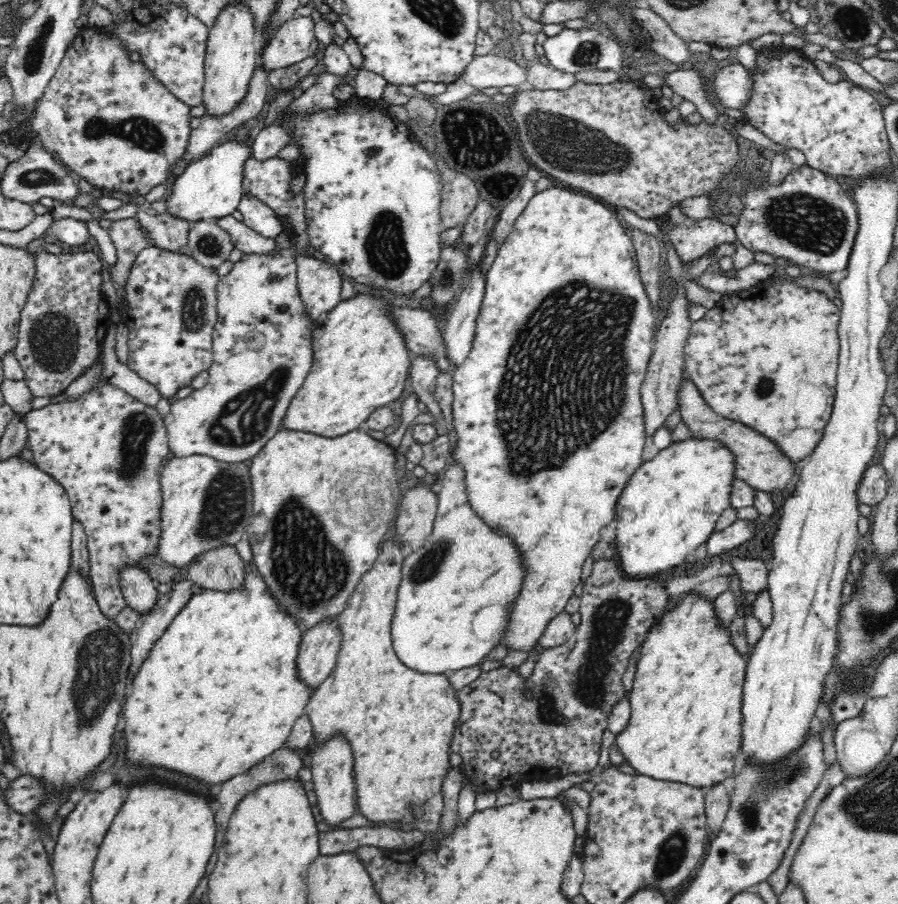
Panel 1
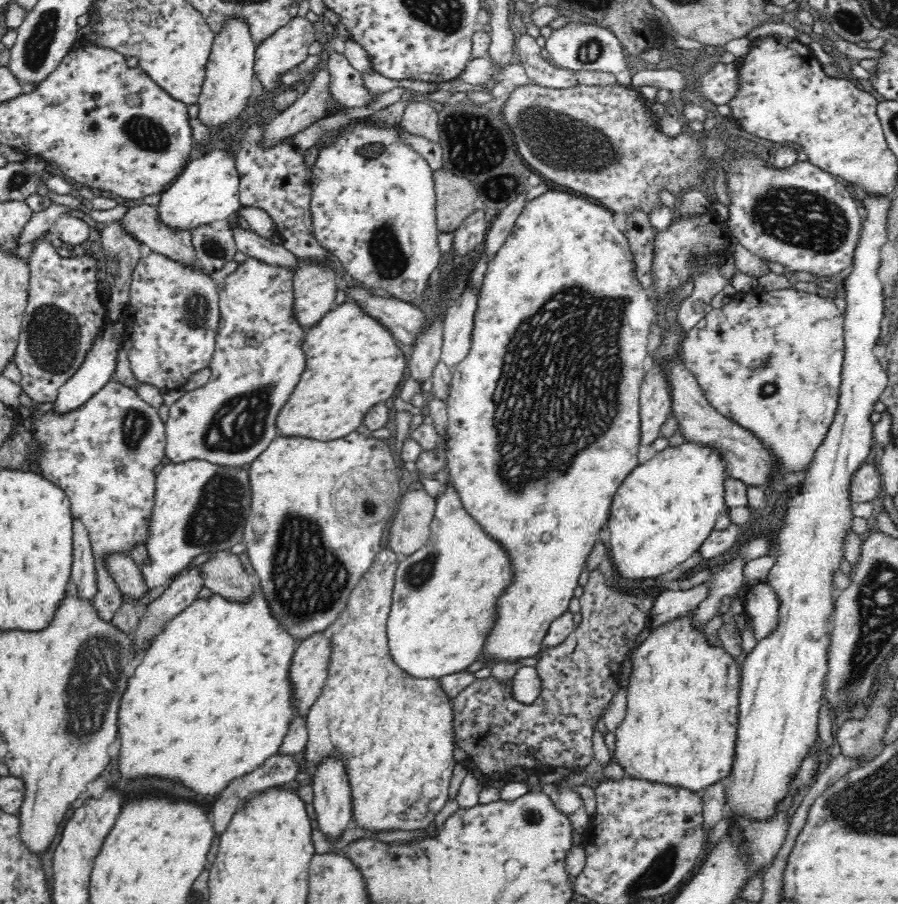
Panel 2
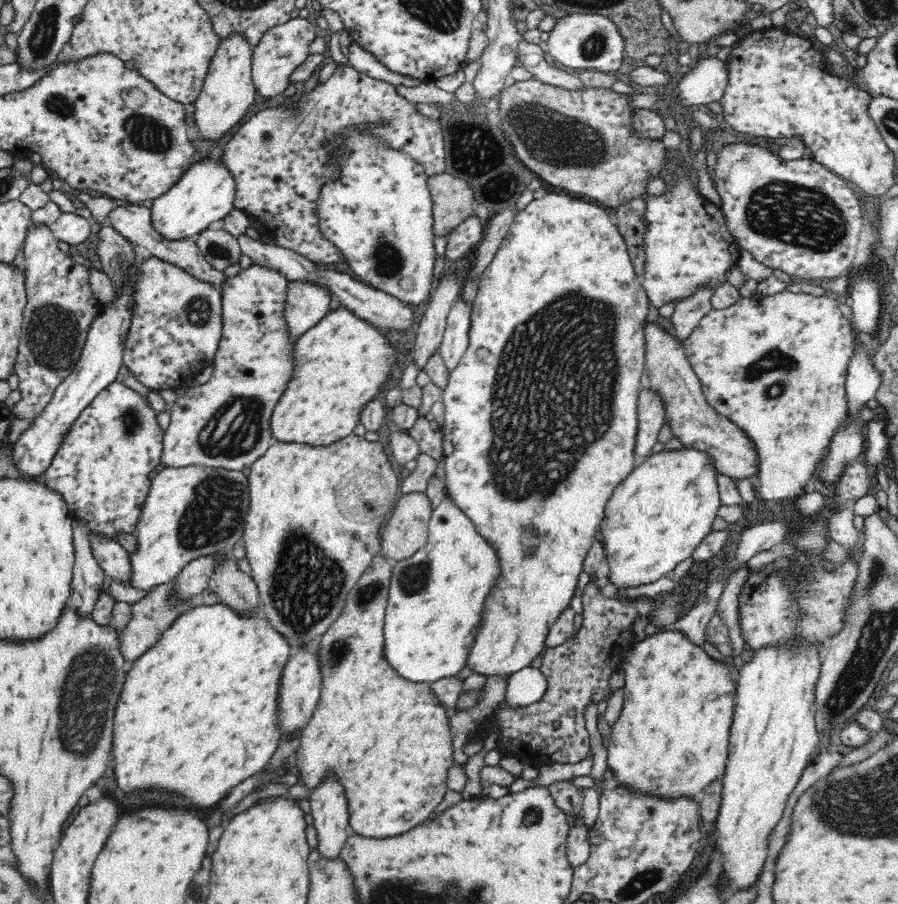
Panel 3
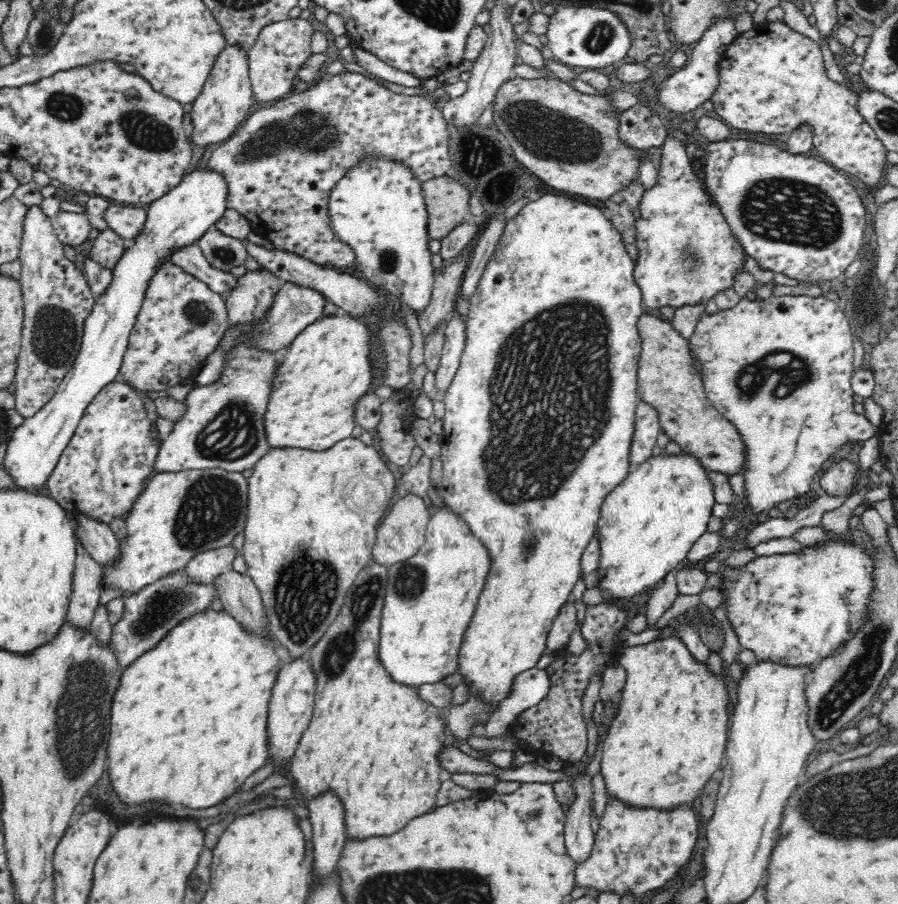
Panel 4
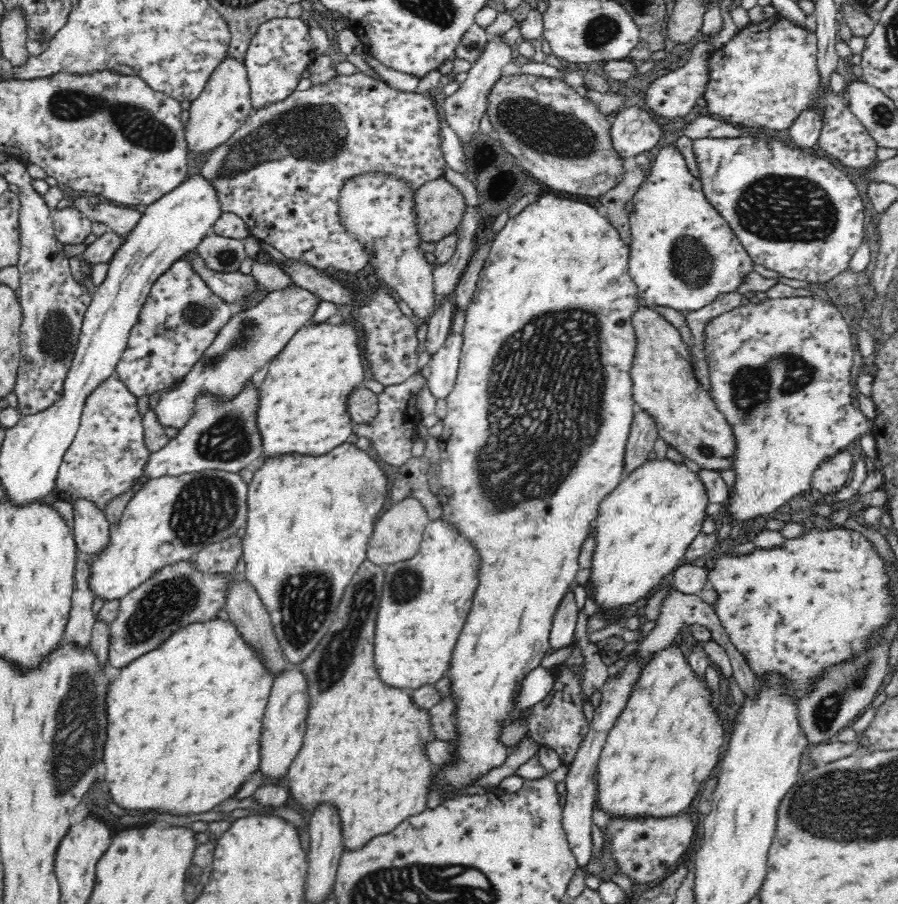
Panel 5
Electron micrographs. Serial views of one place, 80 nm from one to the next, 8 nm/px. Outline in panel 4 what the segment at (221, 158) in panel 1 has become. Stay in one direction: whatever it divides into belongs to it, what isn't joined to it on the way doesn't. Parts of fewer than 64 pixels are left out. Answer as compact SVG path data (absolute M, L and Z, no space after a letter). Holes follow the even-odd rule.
M207 166L185 174L180 184L168 194L149 204L142 236L134 240L134 245L127 248L126 254L116 264L110 286L97 297L94 310L85 321L81 348L70 372L60 381L52 398L34 416L26 418L22 425L15 428L8 441L3 463L14 477L16 487L44 488L47 476L72 438L86 407L102 388L119 379L129 336L155 266L166 261L167 254L176 247L196 243L212 224L220 221L229 210L228 194L227 178Z

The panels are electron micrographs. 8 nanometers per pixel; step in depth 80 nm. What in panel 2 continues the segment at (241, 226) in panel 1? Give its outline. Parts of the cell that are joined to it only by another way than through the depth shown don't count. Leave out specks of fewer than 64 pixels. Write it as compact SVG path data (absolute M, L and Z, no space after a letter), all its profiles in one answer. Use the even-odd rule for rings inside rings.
M232 225L231 231L237 250L243 252L246 257L256 257L261 261L268 261L273 265L284 265L295 270L296 256L286 247L270 242L268 238L260 236L251 230L245 230L240 225Z

